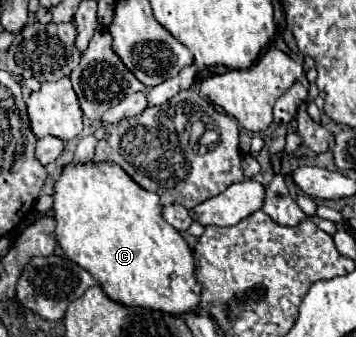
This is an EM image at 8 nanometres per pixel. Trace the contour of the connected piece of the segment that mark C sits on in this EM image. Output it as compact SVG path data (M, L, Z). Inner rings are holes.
M74 162L62 168L54 182L56 238L64 256L88 270L102 290L124 306L164 310L168 314L198 312L200 284L194 276L194 258L186 240L164 218L160 198L138 186L116 162Z

